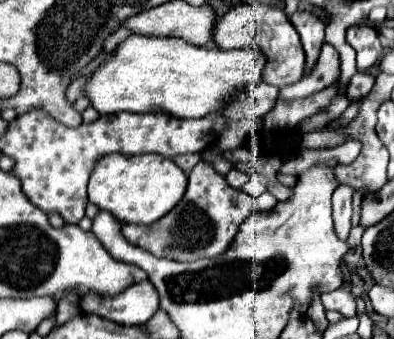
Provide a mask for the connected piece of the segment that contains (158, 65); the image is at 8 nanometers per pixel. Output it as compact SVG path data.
M130 35L118 45L116 53L92 73L84 93L100 115L130 111L198 119L222 109L226 99L236 91L260 83L264 67L266 55L260 47L224 51L218 47L196 47L176 37Z

